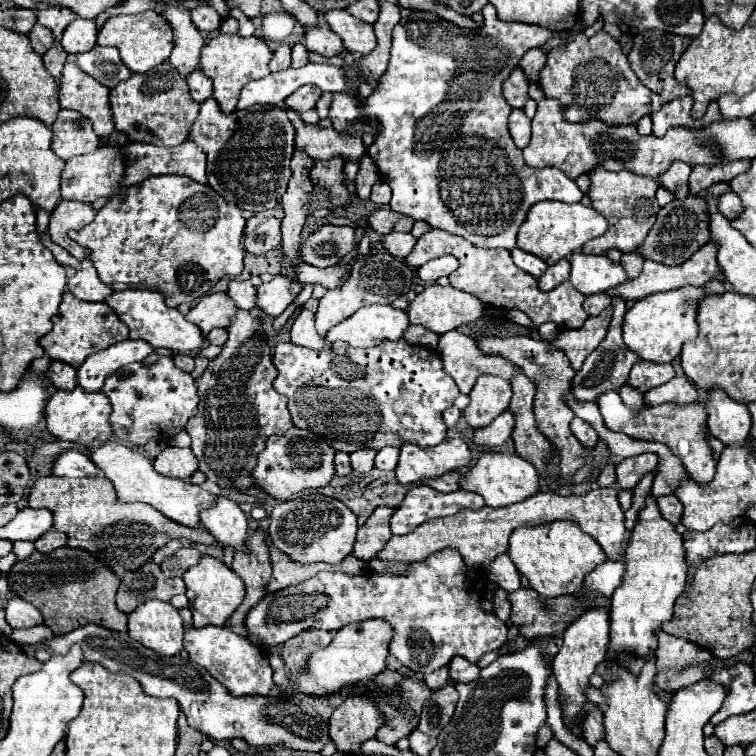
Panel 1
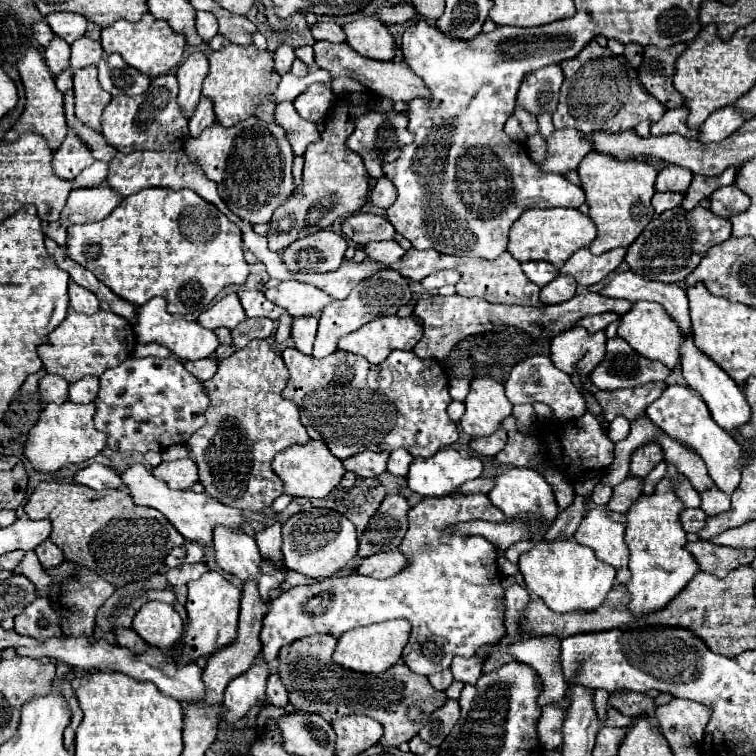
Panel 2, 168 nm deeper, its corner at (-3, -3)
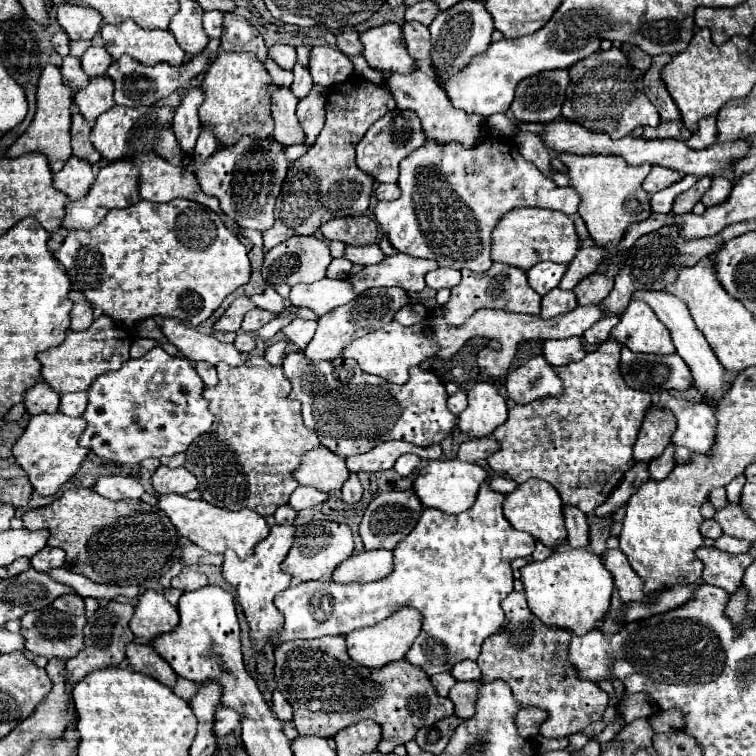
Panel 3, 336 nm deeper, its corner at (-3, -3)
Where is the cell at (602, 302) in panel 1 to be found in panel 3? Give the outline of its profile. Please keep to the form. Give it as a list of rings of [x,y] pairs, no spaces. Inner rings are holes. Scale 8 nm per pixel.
[[[611,315],[611,317],[603,317],[603,321],[597,321],[591,329],[587,329],[587,333],[583,335],[583,339],[589,343],[589,345],[599,345],[603,341],[607,341],[611,329],[615,327],[617,323],[617,317]]]

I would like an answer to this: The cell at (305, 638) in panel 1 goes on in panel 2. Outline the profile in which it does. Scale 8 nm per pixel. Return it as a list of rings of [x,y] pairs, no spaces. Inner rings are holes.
[[[309,635],[279,651],[279,677],[295,711],[317,713],[329,723],[347,715],[373,717],[385,729],[381,745],[399,747],[415,737],[427,717],[447,701],[443,691],[433,689],[427,677],[413,673],[403,661],[381,675],[363,675],[345,669],[333,661],[335,645],[337,639],[333,635]]]

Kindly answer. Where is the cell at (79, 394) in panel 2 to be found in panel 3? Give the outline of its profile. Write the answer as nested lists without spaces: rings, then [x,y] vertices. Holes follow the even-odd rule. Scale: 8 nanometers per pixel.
[[[79,391],[79,393],[67,393],[61,395],[61,407],[59,407],[65,415],[83,415],[83,409],[87,409],[87,393]]]

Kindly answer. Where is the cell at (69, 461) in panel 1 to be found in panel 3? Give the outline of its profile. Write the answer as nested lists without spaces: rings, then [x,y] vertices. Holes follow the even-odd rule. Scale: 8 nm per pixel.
[[[101,475],[101,477],[97,477],[93,491],[107,497],[107,499],[113,499],[113,501],[139,499],[145,493],[141,483],[137,483],[133,477],[121,477],[121,475],[109,475],[109,477]]]

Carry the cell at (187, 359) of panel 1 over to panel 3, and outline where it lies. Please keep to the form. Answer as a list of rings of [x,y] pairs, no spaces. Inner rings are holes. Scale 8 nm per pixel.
[[[199,361],[199,363],[195,363],[195,371],[197,371],[197,375],[203,379],[203,383],[207,385],[207,387],[213,387],[213,385],[217,385],[217,371],[215,371],[215,367],[211,367],[211,365],[207,365],[205,361]]]

